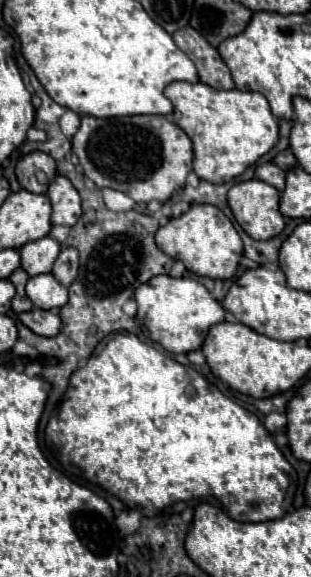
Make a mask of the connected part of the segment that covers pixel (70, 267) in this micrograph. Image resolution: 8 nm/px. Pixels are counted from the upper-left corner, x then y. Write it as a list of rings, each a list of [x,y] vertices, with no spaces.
[[[63,248],[53,266],[53,276],[63,284],[71,286],[79,270],[79,252],[75,248]]]

